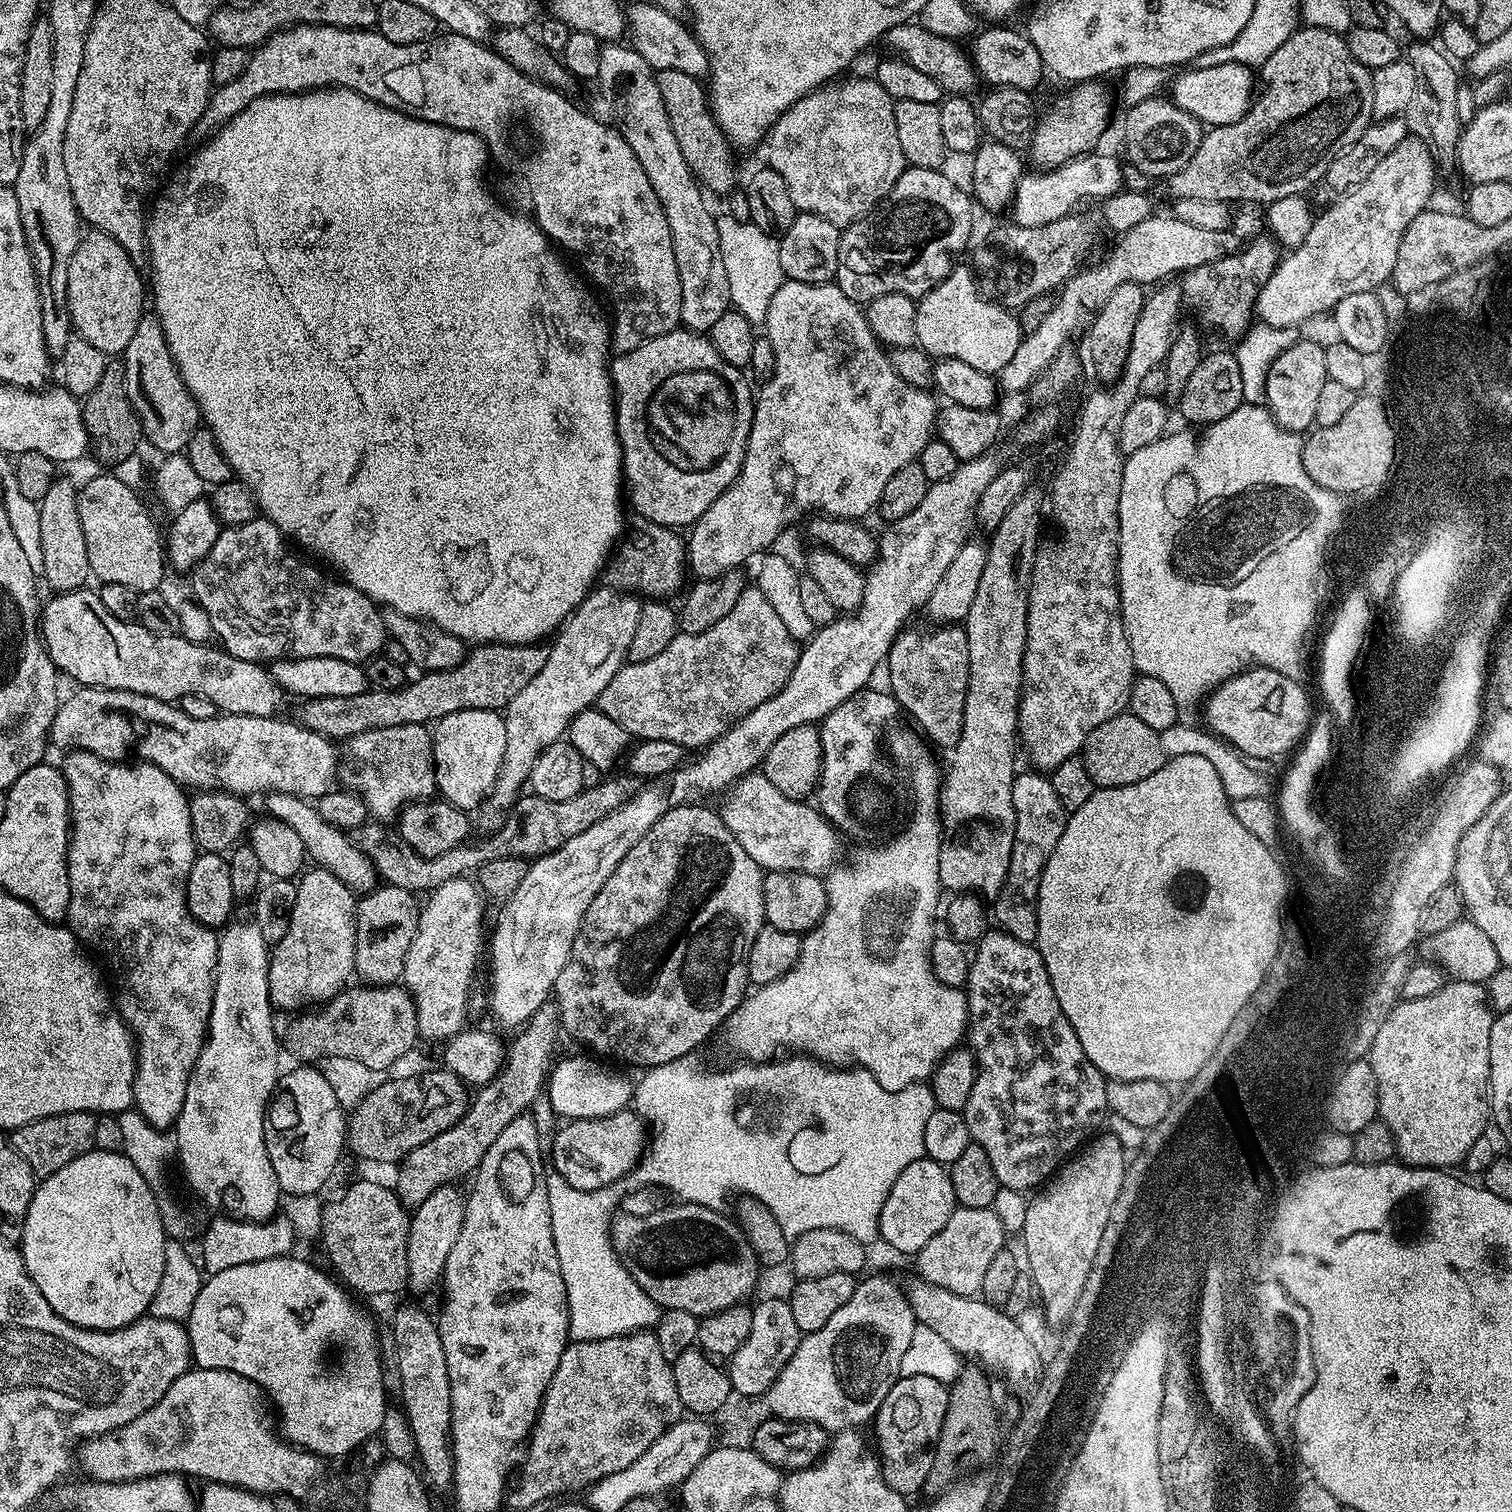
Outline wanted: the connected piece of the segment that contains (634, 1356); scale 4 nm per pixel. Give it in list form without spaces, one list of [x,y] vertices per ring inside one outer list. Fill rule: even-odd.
[[[645,1330],[643,1332],[632,1332],[628,1336],[615,1336],[614,1338],[602,1338],[601,1340],[577,1340],[569,1343],[568,1349],[562,1354],[562,1362],[558,1364],[558,1370],[554,1372],[554,1378],[544,1395],[544,1403],[540,1406],[540,1414],[536,1417],[536,1425],[532,1428],[530,1439],[527,1441],[528,1457],[524,1460],[524,1469],[520,1472],[520,1481],[516,1484],[516,1489],[511,1489],[510,1504],[520,1510],[527,1510],[535,1504],[544,1504],[553,1498],[560,1498],[563,1492],[576,1492],[587,1490],[596,1484],[606,1474],[618,1474],[618,1470],[626,1470],[630,1462],[642,1458],[654,1442],[668,1429],[671,1424],[677,1424],[685,1415],[686,1409],[684,1404],[678,1398],[678,1386],[674,1386],[674,1374],[670,1358],[662,1354],[662,1346],[658,1346],[658,1338],[655,1331]]]

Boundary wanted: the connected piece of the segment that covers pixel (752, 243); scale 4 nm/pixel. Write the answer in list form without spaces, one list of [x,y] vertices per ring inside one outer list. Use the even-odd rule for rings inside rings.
[[[729,214],[719,215],[716,225],[722,262],[729,280],[731,307],[753,326],[762,326],[768,313],[768,301],[786,279],[781,268],[779,239],[773,233],[762,231],[752,221],[738,221]]]

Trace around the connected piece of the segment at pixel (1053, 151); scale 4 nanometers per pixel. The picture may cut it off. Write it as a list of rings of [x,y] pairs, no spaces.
[[[1082,82],[1072,86],[1068,93],[1036,121],[1032,134],[1030,151],[1033,158],[1042,162],[1044,168],[1057,168],[1067,160],[1086,156],[1097,147],[1108,128],[1108,119],[1112,116],[1112,104],[1108,101],[1108,92],[1100,82]]]

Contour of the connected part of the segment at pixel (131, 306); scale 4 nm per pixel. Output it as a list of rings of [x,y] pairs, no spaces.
[[[95,230],[83,233],[74,250],[74,258],[70,258],[70,274],[66,278],[68,291],[68,309],[75,335],[86,338],[90,346],[102,350],[105,356],[112,358],[114,354],[123,354],[126,346],[130,346],[130,338],[134,338],[134,330],[138,330],[138,322],[146,314],[146,282],[140,278],[136,270],[133,255],[125,251],[114,238]]]

